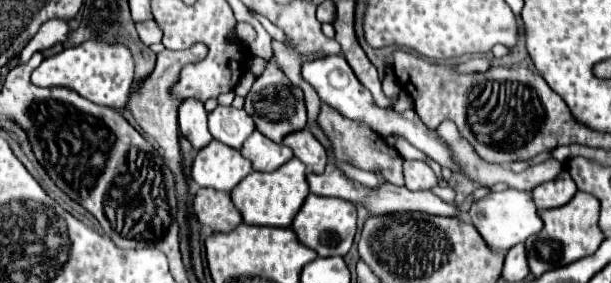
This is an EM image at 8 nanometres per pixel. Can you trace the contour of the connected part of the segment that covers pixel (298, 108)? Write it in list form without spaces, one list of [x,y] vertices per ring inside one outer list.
[[[269,61],[263,75],[253,83],[251,91],[247,93],[245,111],[255,121],[257,131],[261,131],[265,137],[269,137],[275,143],[281,143],[285,135],[289,135],[291,131],[305,129],[305,125],[307,125],[303,91],[299,87],[295,87],[273,61]]]

